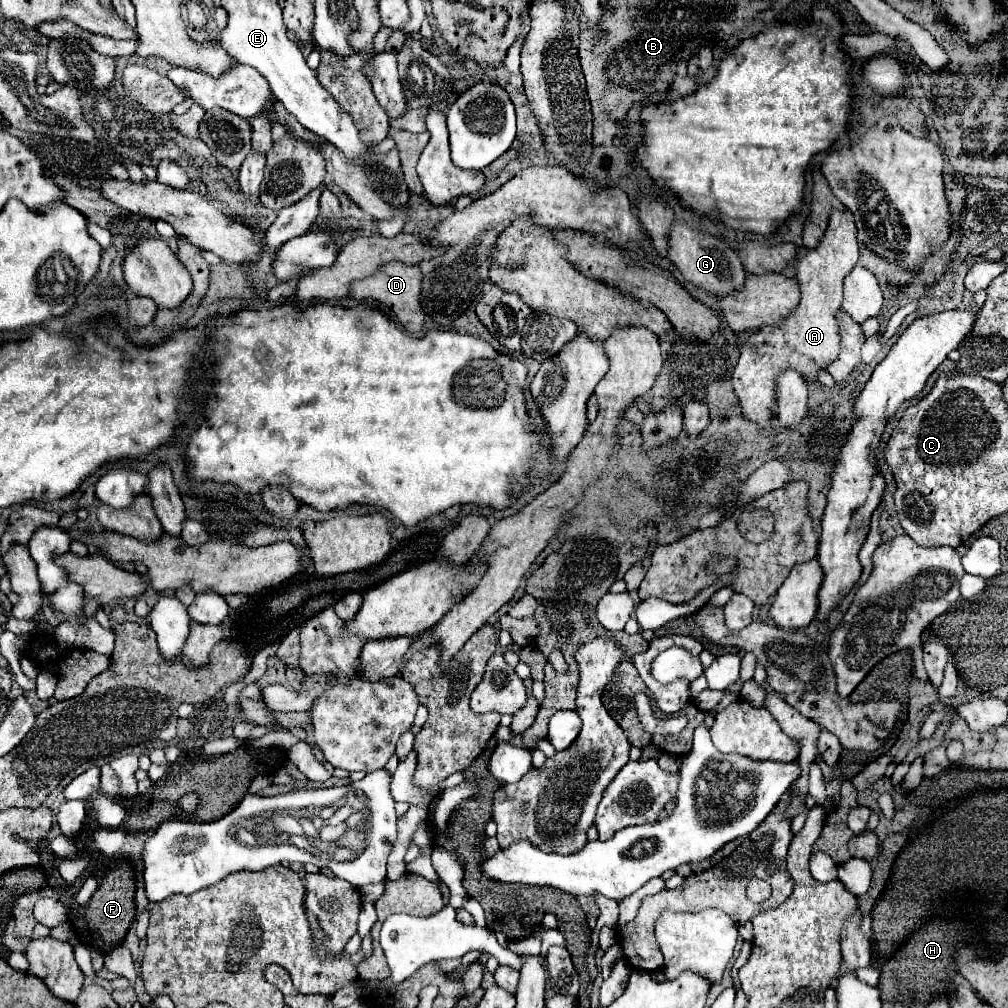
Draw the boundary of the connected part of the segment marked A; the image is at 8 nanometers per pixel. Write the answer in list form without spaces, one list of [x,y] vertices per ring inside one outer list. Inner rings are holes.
[[[833,210],[829,214],[827,230],[825,230],[823,238],[819,240],[819,244],[815,248],[809,248],[805,252],[805,256],[801,260],[797,260],[797,264],[795,264],[795,280],[799,282],[799,290],[801,290],[801,300],[799,300],[795,312],[791,312],[791,316],[783,318],[783,322],[779,326],[759,328],[741,348],[741,356],[733,370],[731,382],[733,382],[735,394],[739,398],[739,404],[741,404],[747,420],[753,420],[753,422],[765,426],[769,422],[769,418],[773,416],[773,406],[775,406],[773,386],[775,386],[775,376],[779,374],[779,370],[791,366],[791,368],[799,370],[805,380],[817,380],[819,368],[825,368],[831,360],[837,358],[839,326],[835,320],[835,312],[841,308],[841,300],[843,300],[843,278],[845,278],[845,274],[849,274],[853,270],[853,266],[857,264],[857,258],[859,258],[859,242],[857,242],[857,226],[855,226],[853,214],[849,210]]]

